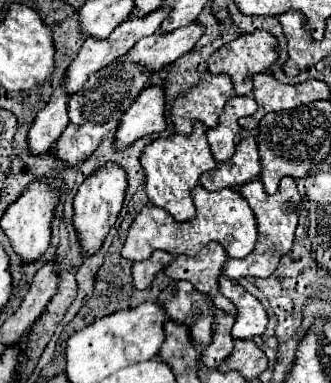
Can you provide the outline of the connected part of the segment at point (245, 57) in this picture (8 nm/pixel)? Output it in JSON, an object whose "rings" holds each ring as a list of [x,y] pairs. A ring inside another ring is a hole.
{"rings":[[[256,30],[252,34],[242,34],[236,40],[224,44],[206,62],[208,62],[208,70],[212,74],[228,74],[232,78],[234,92],[238,96],[248,96],[248,94],[252,94],[252,88],[254,88],[252,86],[252,76],[258,74],[258,72],[266,72],[276,58],[278,58],[278,42],[276,42],[276,38],[270,32]]]}

